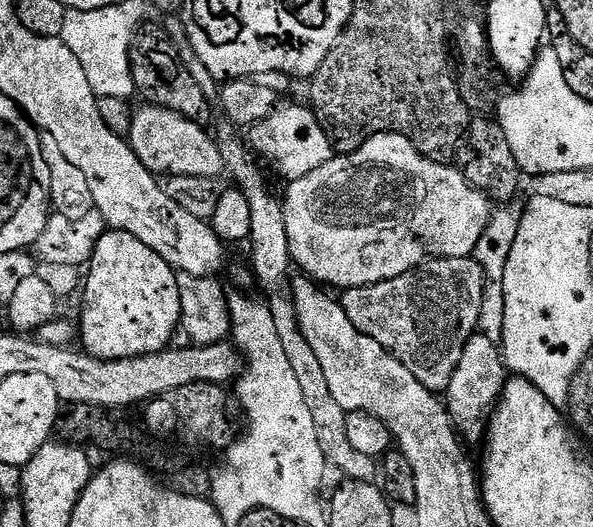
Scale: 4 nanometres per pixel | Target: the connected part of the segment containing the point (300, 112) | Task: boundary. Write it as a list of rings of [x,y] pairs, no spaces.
[[[286,105],[275,108],[263,121],[249,126],[250,141],[258,153],[271,157],[282,168],[286,179],[312,175],[312,171],[324,167],[336,156],[332,143],[324,131],[324,127],[318,122],[318,116],[313,108],[302,105]]]

